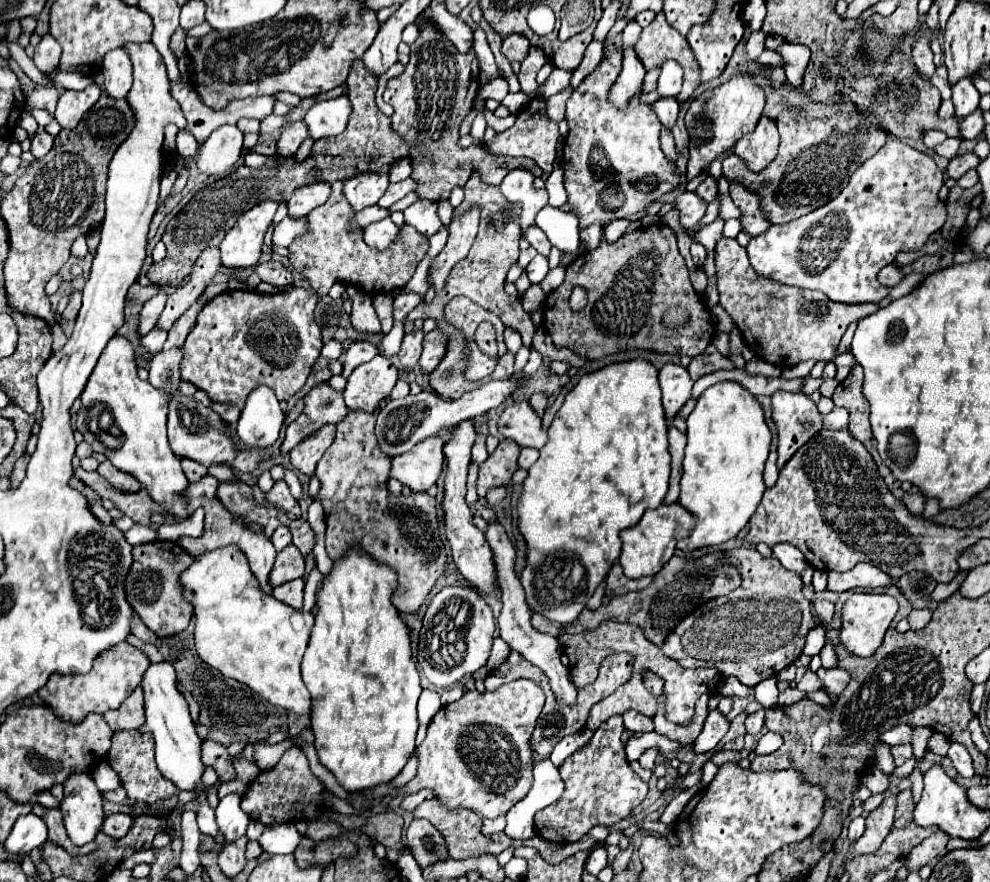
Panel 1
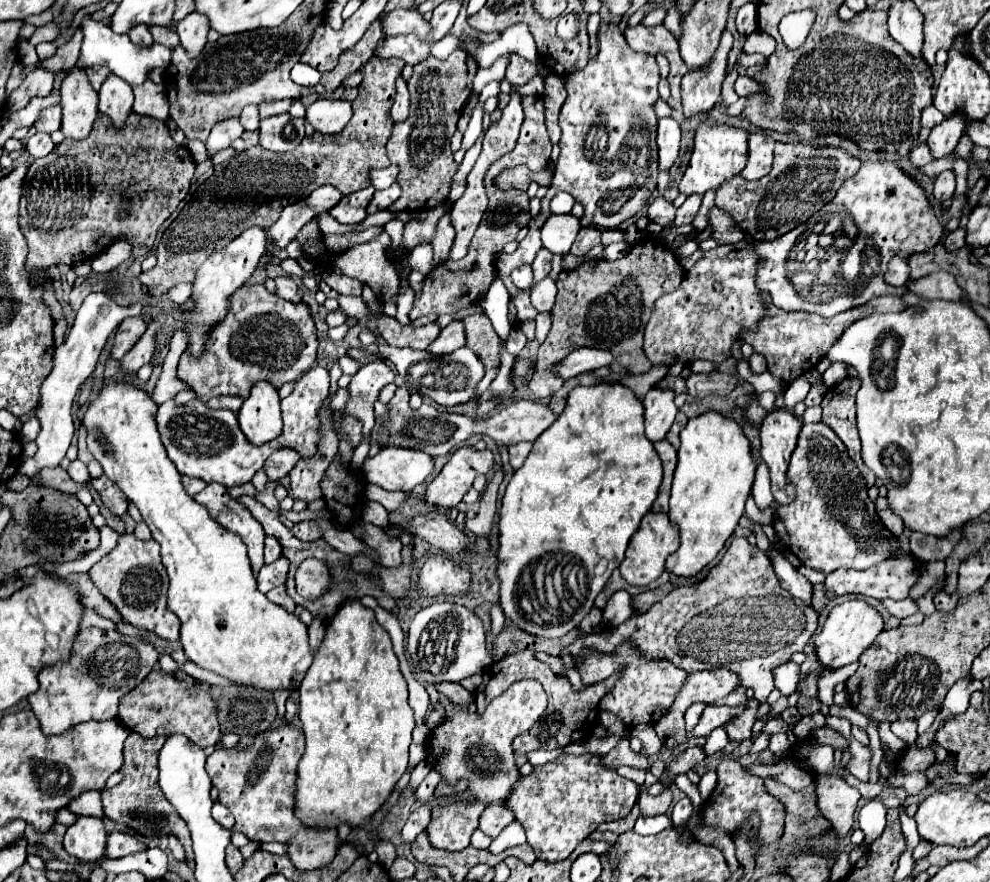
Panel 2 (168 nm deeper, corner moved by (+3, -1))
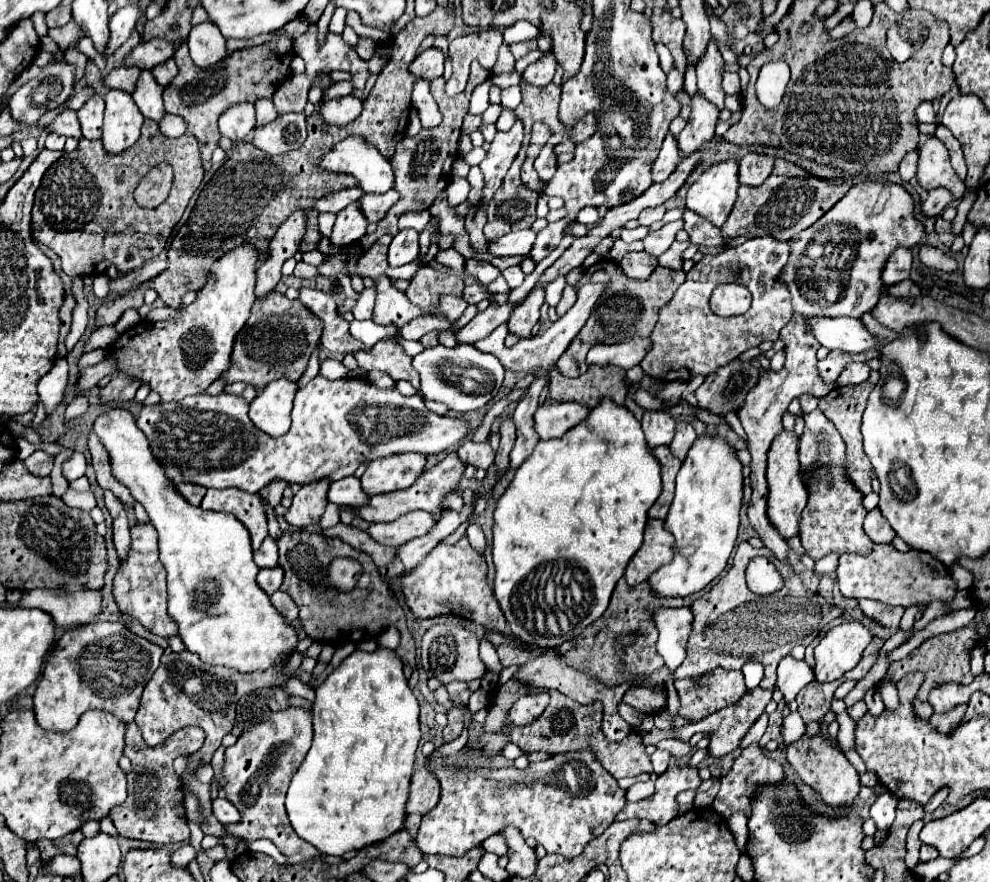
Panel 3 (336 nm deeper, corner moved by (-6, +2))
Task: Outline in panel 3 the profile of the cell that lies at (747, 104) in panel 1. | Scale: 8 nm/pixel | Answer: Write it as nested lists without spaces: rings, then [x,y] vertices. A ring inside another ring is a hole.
[[[729,157],[707,167],[705,173],[687,189],[687,209],[711,219],[721,227],[737,199],[739,159]]]

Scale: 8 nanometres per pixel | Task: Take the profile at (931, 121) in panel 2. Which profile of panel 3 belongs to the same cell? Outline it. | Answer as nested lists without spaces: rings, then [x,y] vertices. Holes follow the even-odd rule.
[[[921,103],[917,109],[919,123],[937,123],[937,113],[933,111],[931,103]]]

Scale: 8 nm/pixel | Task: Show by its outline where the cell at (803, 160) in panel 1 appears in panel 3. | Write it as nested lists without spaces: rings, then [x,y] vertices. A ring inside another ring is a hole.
[[[777,159],[773,173],[767,177],[767,181],[759,187],[741,185],[739,197],[733,205],[733,211],[729,213],[725,225],[721,227],[723,235],[727,235],[727,247],[735,245],[737,237],[749,239],[749,237],[761,237],[769,235],[777,241],[789,241],[799,231],[811,227],[821,215],[825,215],[847,191],[851,189],[851,181],[829,181],[815,175],[809,175],[807,169],[789,163],[787,159]]]

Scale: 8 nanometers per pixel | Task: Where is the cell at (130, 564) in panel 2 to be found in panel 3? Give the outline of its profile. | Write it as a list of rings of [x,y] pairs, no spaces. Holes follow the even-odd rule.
[[[133,525],[131,527],[131,549],[123,563],[119,563],[117,575],[113,577],[113,597],[119,609],[133,619],[137,619],[143,627],[153,631],[155,635],[175,637],[179,635],[177,623],[167,613],[167,571],[159,561],[159,547],[155,527],[147,525]]]

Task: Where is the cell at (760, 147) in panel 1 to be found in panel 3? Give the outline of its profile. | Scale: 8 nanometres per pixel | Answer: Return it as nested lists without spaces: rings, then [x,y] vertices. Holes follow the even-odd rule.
[[[747,153],[741,159],[739,181],[741,185],[761,185],[773,171],[775,157],[763,153]]]

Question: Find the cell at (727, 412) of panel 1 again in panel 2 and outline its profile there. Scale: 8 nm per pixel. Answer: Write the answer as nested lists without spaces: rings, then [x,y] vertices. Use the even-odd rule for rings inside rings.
[[[706,412],[688,420],[680,440],[668,510],[670,522],[680,530],[680,548],[666,560],[664,570],[678,578],[692,578],[718,556],[738,526],[746,498],[752,492],[756,464],[740,426],[718,412]]]

